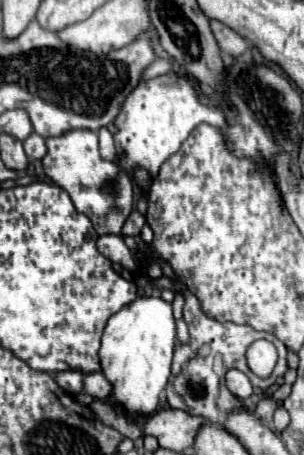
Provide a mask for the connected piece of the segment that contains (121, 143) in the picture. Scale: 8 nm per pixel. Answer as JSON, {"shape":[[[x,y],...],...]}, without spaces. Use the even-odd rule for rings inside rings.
{"shape":[[[164,74],[140,82],[140,86],[128,96],[118,118],[114,120],[114,124],[118,126],[118,134],[114,134],[116,150],[118,154],[124,154],[120,158],[120,164],[128,172],[132,172],[134,166],[142,166],[150,170],[152,176],[156,176],[164,160],[168,160],[180,148],[180,144],[198,124],[206,122],[216,128],[228,126],[224,110],[220,106],[208,106],[204,102],[200,104],[198,90],[200,82],[196,78]]]}

